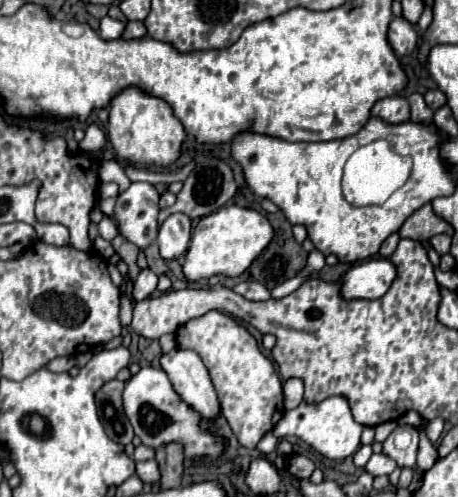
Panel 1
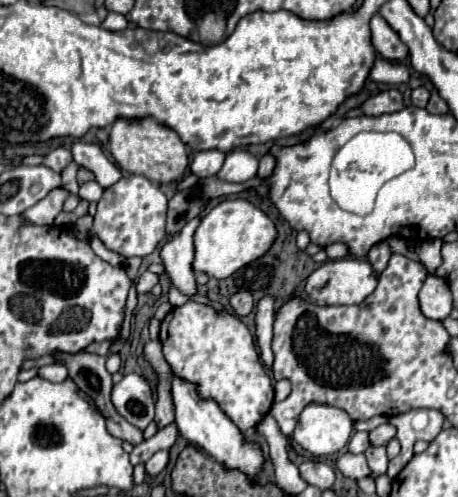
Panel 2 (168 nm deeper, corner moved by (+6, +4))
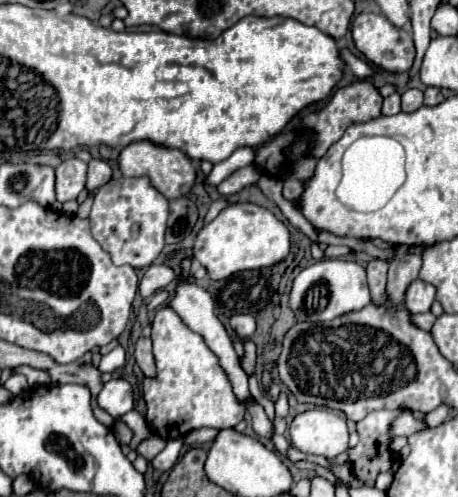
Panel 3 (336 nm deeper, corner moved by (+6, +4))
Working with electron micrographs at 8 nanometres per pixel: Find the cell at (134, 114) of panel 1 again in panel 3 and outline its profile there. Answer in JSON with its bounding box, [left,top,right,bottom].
[118,141,196,199]

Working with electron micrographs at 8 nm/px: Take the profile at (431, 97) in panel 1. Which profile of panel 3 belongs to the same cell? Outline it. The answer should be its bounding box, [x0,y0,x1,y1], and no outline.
[402,89,422,111]

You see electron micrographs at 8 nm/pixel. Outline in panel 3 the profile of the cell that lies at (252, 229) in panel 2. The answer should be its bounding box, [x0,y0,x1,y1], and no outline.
[194,203,290,281]

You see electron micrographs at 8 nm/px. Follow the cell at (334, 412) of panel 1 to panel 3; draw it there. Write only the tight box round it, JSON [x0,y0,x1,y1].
[290,406,348,459]

